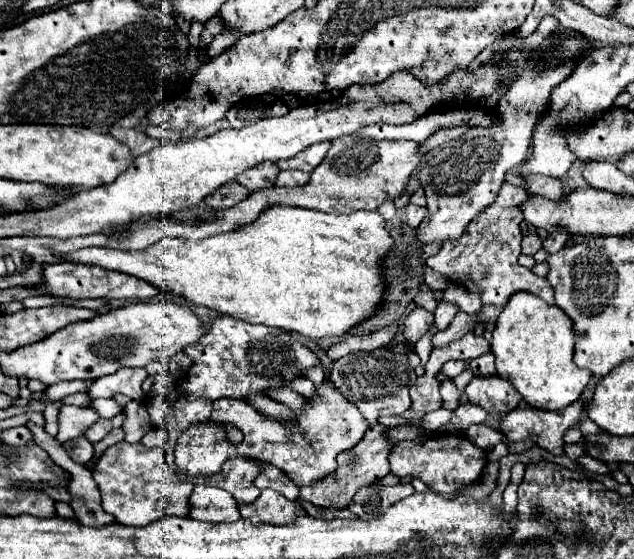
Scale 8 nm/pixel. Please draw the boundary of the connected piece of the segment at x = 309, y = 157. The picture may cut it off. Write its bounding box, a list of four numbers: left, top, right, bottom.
[276,143,330,171]

